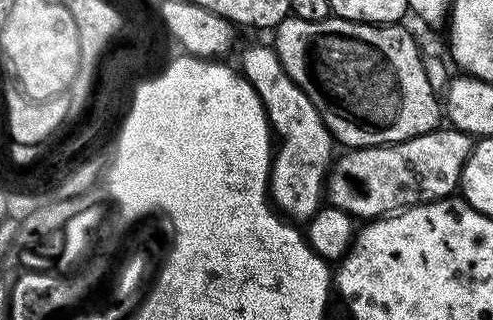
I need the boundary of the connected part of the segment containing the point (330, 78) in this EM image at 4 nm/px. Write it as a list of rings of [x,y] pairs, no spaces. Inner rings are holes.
[[[288,17],[281,20],[279,26],[274,28],[273,35],[275,35],[275,40],[273,40],[273,46],[277,57],[281,61],[281,65],[285,69],[285,73],[289,73],[289,77],[293,77],[293,81],[306,93],[309,101],[313,101],[313,105],[317,105],[317,113],[321,113],[321,117],[325,121],[327,128],[331,130],[332,136],[342,146],[344,143],[344,148],[379,147],[392,143],[407,142],[411,138],[427,134],[440,126],[441,103],[437,95],[431,91],[427,77],[425,77],[419,43],[416,43],[409,30],[401,28],[400,24],[354,23],[348,19],[338,17],[332,17],[320,23],[317,21],[301,21],[294,17]]]

